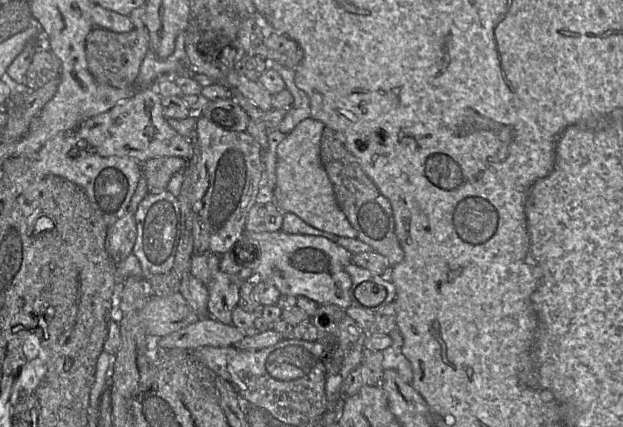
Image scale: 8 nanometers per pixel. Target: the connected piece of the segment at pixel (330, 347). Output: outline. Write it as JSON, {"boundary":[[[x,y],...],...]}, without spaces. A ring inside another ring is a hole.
{"boundary":[[[319,305],[310,322],[316,327],[316,342],[322,348],[322,362],[325,367],[325,396],[329,404],[340,399],[340,388],[348,374],[362,364],[364,359],[364,341],[367,331],[362,329],[344,309],[336,305]]]}

